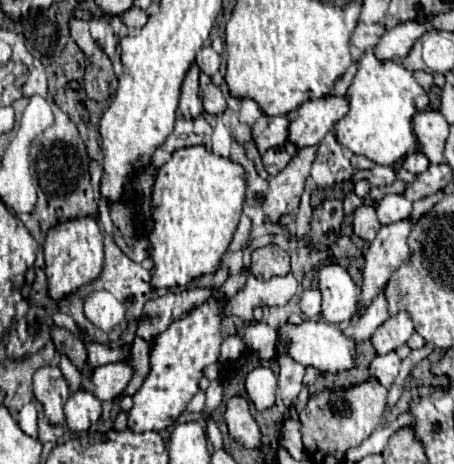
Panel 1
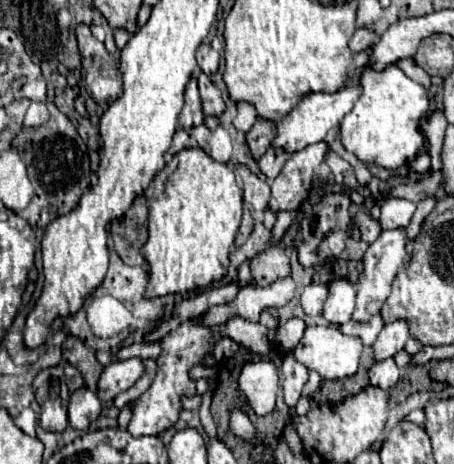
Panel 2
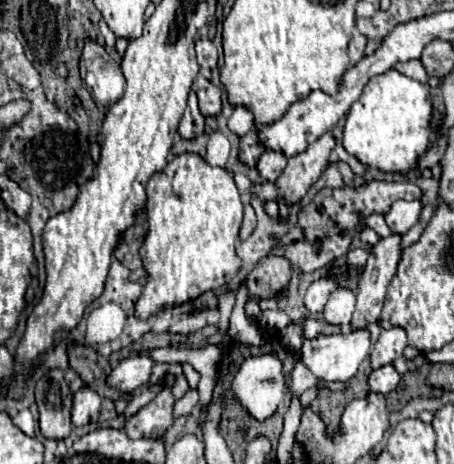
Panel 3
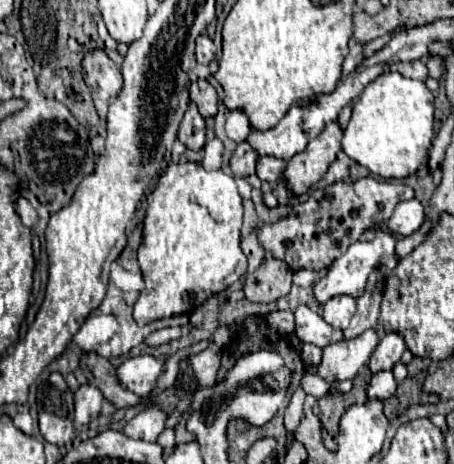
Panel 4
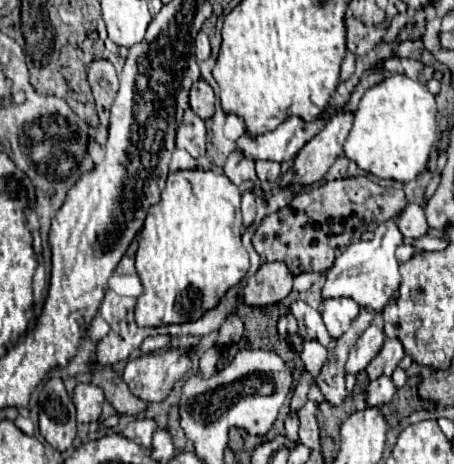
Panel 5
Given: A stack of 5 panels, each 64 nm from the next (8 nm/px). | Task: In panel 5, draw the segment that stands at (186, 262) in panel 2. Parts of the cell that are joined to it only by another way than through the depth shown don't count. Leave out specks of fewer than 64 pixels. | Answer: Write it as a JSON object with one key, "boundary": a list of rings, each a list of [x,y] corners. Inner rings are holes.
{"boundary":[[[180,170],[170,174],[160,202],[150,208],[138,236],[140,246],[136,252],[136,274],[140,276],[144,292],[136,302],[136,324],[148,328],[186,324],[196,322],[208,310],[216,308],[230,286],[246,278],[250,268],[248,252],[240,242],[240,226],[240,190],[224,174],[216,174],[212,170]]]}

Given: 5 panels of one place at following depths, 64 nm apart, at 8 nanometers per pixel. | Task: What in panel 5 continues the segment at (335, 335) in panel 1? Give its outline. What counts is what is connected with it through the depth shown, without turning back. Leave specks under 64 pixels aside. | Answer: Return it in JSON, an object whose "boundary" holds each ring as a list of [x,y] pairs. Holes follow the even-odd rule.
{"boundary":[[[376,324],[368,326],[364,330],[364,334],[356,340],[348,362],[346,362],[346,372],[348,374],[358,374],[362,372],[380,352],[380,348],[384,346],[384,330]]]}

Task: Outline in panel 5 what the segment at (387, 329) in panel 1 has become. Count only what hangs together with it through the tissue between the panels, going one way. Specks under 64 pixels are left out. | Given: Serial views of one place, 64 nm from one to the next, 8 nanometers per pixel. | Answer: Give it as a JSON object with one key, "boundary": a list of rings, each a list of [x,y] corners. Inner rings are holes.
{"boundary":[[[386,340],[380,354],[366,366],[368,378],[376,380],[380,376],[392,376],[402,358],[404,358],[404,348],[400,340]]]}

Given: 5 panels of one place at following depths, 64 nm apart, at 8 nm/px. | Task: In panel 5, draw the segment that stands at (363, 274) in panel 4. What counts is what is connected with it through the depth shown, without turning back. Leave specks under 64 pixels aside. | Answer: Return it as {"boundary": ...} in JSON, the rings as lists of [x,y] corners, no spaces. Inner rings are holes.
{"boundary":[[[398,216],[392,220],[380,224],[374,230],[374,238],[364,242],[350,244],[334,262],[334,266],[326,272],[326,284],[322,288],[324,298],[336,298],[346,296],[352,298],[360,308],[370,310],[374,316],[382,316],[384,308],[388,304],[396,302],[396,292],[400,286],[400,272],[398,262],[394,258],[394,250],[404,242],[404,236],[400,236],[400,230],[396,228]]]}

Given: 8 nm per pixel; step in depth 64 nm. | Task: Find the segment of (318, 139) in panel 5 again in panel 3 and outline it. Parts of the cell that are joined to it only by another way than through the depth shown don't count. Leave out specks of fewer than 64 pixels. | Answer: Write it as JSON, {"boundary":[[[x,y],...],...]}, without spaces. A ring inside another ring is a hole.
{"boundary":[[[326,132],[304,152],[288,158],[288,166],[284,168],[280,180],[276,180],[278,194],[286,200],[286,204],[298,202],[308,192],[308,188],[320,178],[320,174],[330,164],[330,154],[334,146],[334,136]]]}

